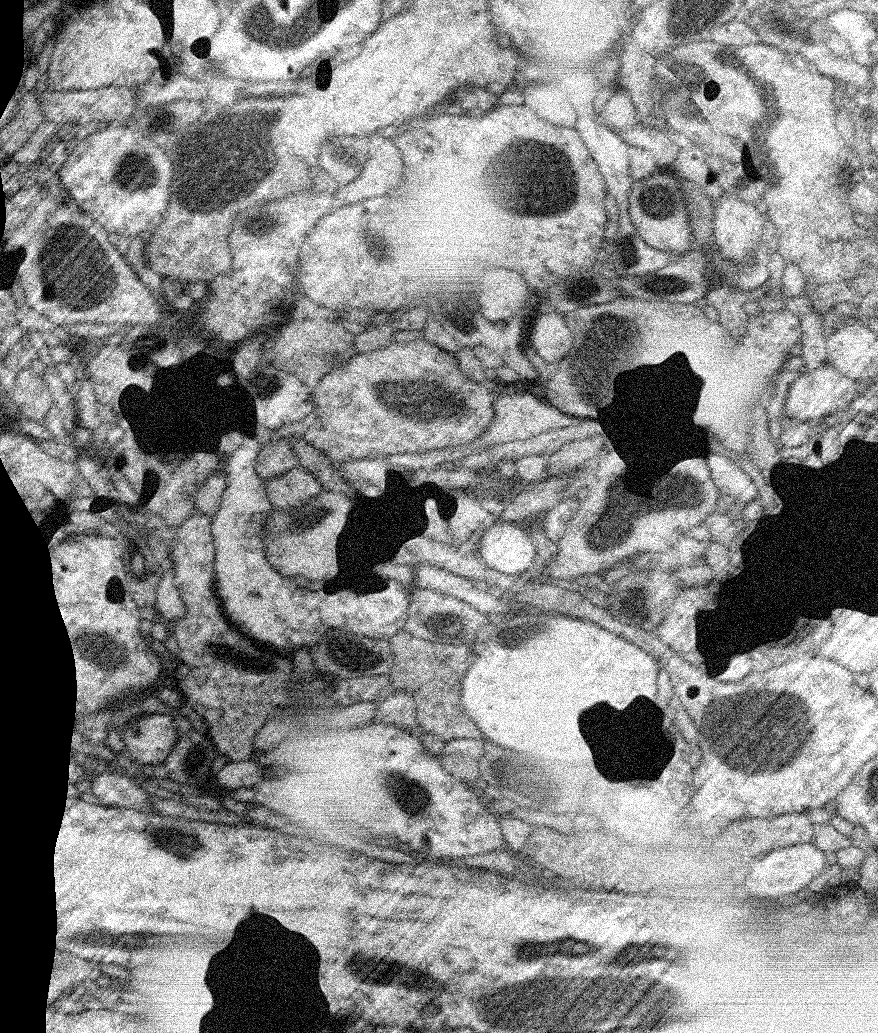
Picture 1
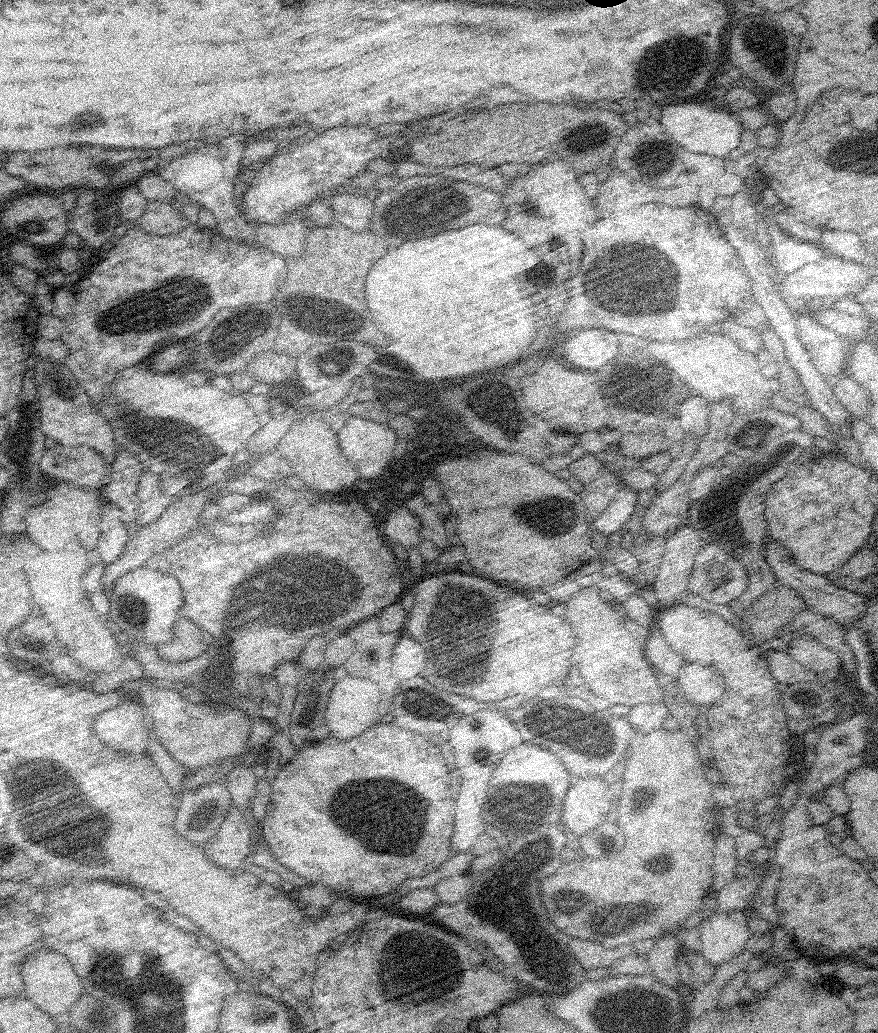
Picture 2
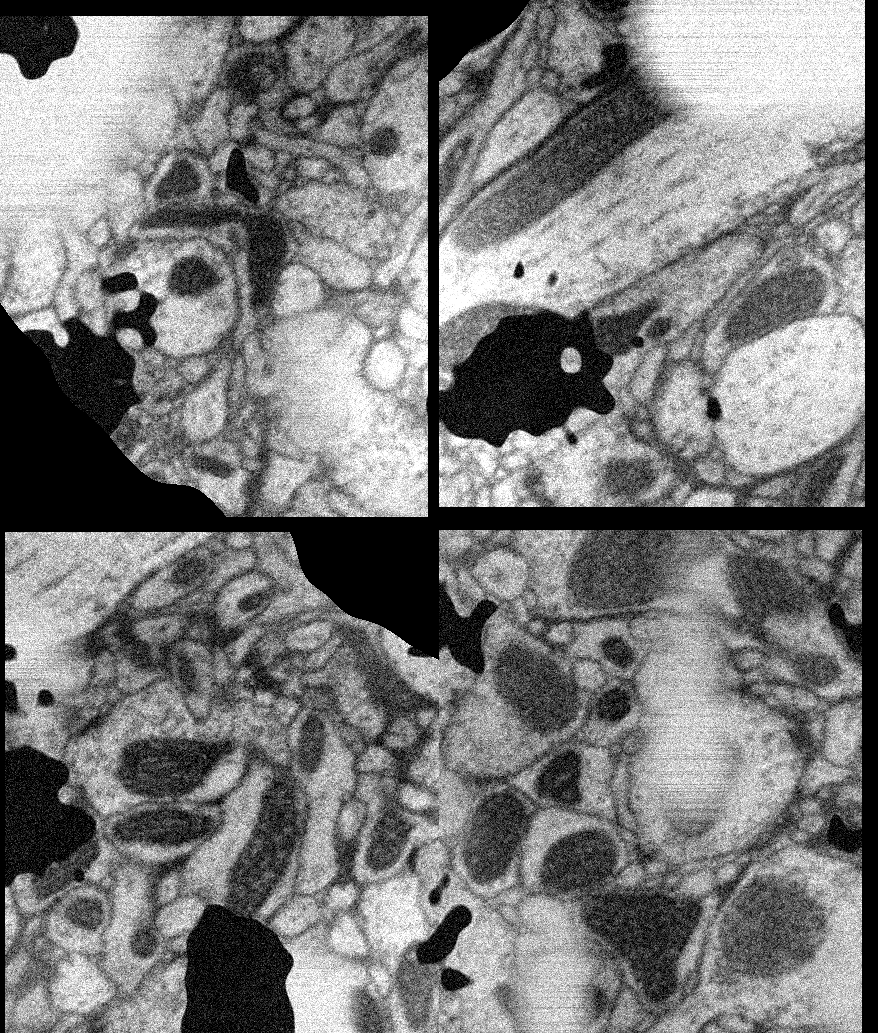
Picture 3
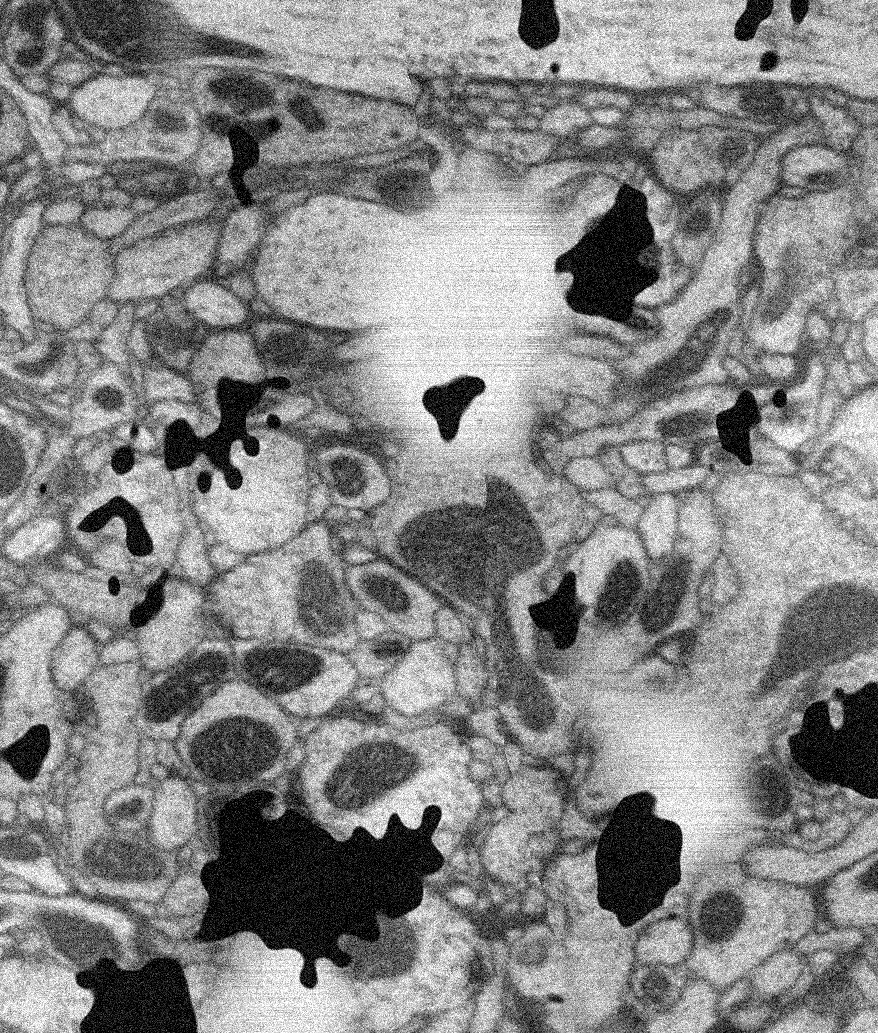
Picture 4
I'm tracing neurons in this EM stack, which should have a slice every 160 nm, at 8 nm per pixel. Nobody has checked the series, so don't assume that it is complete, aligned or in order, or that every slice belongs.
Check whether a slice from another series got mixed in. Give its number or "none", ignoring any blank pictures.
none

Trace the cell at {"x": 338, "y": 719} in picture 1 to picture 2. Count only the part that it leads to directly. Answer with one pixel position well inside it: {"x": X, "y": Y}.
{"x": 208, "y": 175}

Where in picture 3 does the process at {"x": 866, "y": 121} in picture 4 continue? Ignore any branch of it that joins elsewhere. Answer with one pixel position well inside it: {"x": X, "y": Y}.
{"x": 297, "y": 589}

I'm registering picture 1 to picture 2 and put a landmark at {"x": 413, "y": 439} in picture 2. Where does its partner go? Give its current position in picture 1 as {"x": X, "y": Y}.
{"x": 549, "y": 549}

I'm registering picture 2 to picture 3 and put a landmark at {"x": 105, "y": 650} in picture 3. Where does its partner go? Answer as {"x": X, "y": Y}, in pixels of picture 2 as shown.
{"x": 160, "y": 183}

